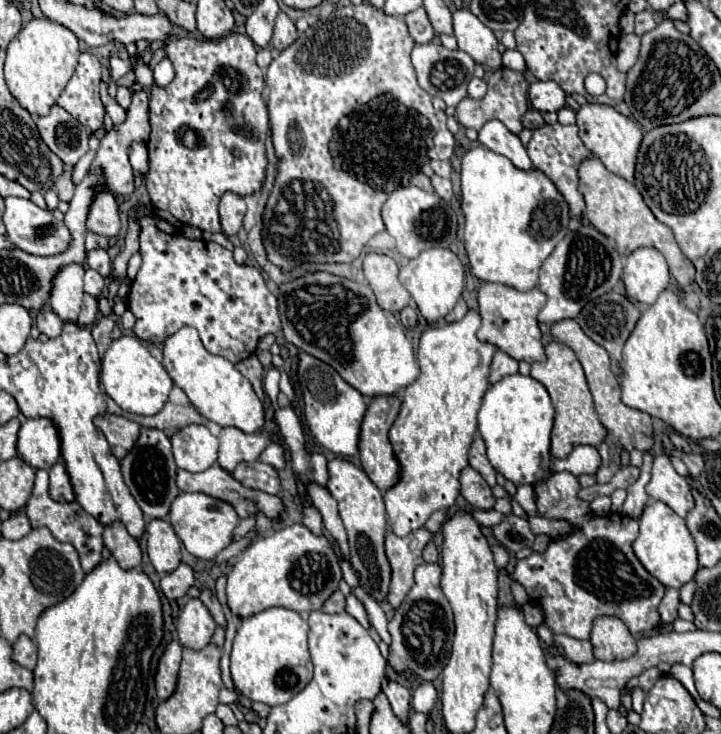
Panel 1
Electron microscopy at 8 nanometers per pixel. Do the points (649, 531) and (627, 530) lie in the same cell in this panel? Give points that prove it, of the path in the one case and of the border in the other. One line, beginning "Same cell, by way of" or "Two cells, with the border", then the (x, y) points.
Two cells, with the border (637, 520), (639, 522), (639, 532), (638, 537), (632, 544), (634, 554), (642, 563), (642, 566), (652, 576), (658, 578), (667, 589)

